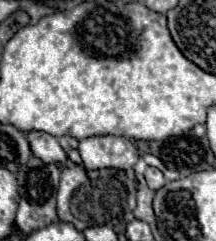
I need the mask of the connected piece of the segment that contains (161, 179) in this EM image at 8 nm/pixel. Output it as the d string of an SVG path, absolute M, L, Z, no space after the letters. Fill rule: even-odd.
M151 166L145 170L145 180L147 180L147 184L149 184L151 190L159 190L165 184L165 176L161 174L161 170L151 168Z

